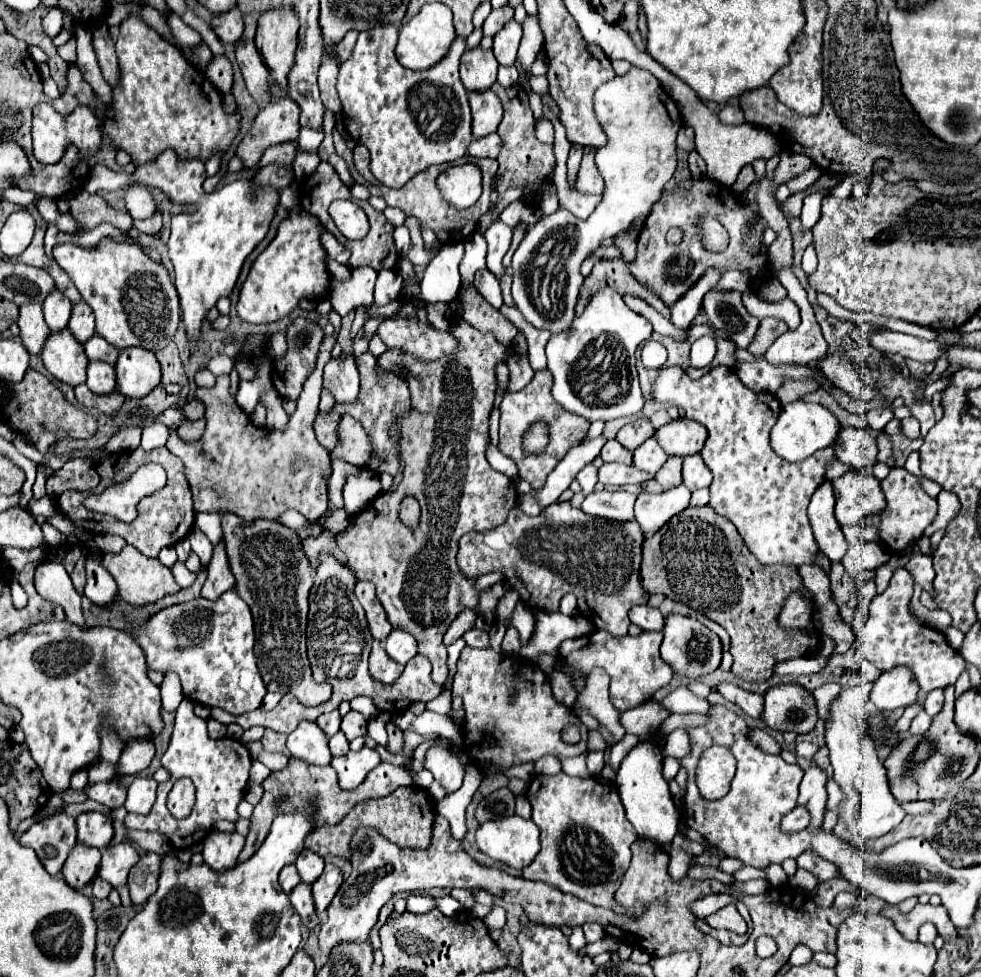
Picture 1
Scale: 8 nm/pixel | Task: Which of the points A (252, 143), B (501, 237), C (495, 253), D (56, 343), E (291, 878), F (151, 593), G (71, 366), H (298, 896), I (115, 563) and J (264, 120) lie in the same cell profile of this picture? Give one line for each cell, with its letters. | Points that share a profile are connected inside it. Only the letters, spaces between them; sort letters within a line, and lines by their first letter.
A J
B C
D G
E
F I
H

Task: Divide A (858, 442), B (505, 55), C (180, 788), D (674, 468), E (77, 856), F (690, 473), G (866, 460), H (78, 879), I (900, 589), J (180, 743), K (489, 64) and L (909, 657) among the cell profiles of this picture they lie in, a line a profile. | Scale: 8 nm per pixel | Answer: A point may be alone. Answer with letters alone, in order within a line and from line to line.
A G
B
C
D
E H
F
I L
J
K

